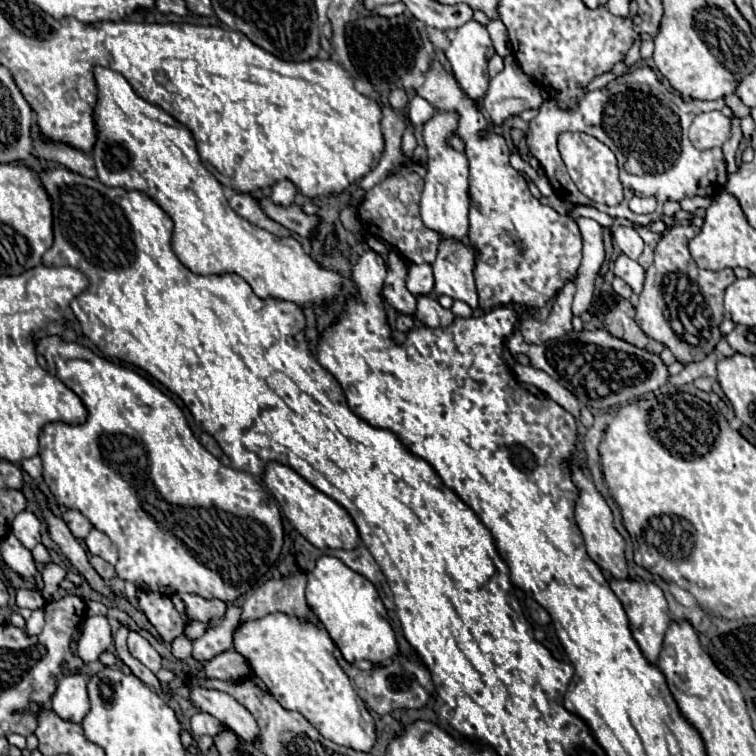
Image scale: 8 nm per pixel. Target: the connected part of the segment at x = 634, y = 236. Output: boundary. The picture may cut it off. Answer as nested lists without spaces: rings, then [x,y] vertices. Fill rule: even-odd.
[[[618,226],[614,228],[614,240],[618,244],[618,248],[632,260],[638,260],[644,248],[644,242],[640,238],[640,234],[632,228],[632,226]]]

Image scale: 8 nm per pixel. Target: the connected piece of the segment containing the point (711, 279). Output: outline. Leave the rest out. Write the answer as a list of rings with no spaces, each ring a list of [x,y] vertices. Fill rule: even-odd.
[[[674,224],[662,234],[654,250],[654,262],[646,270],[644,288],[636,304],[636,324],[654,340],[662,342],[672,354],[690,364],[712,352],[720,340],[720,322],[724,320],[724,290],[736,280],[730,268],[710,272],[700,270],[688,252],[688,242],[700,232],[694,224]]]

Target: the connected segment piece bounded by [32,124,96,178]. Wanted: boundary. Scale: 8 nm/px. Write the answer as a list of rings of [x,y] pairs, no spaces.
[[[36,124],[32,126],[32,138],[34,138],[34,146],[40,156],[44,156],[48,160],[56,160],[62,166],[66,166],[68,170],[82,174],[86,178],[96,178],[96,168],[94,168],[92,156],[82,156],[82,152],[74,152],[74,148],[66,148],[64,144],[46,144],[46,140],[42,140],[38,136]]]

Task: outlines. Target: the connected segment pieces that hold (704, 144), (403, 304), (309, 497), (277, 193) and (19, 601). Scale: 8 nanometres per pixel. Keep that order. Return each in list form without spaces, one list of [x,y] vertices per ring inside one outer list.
[[[722,112],[698,114],[690,126],[690,142],[698,150],[722,146],[732,136],[732,120]]]
[[[392,280],[384,298],[392,308],[396,308],[402,314],[414,314],[416,310],[416,298],[408,292],[404,280]]]
[[[270,462],[264,472],[264,482],[272,496],[276,498],[282,514],[290,520],[290,524],[316,548],[342,548],[342,550],[354,550],[360,544],[358,528],[352,522],[350,514],[332,498],[316,490],[312,484],[308,484],[300,474],[296,474],[290,466]]]
[[[280,180],[272,186],[272,202],[274,204],[292,204],[296,196],[296,186],[290,180]]]
[[[18,590],[16,592],[16,606],[38,610],[38,608],[44,608],[44,598],[32,590]]]

